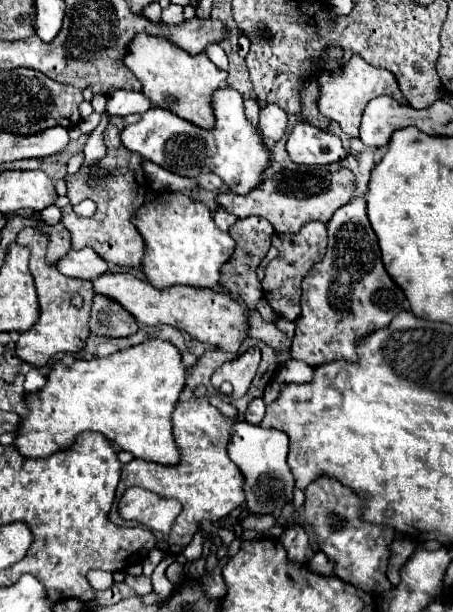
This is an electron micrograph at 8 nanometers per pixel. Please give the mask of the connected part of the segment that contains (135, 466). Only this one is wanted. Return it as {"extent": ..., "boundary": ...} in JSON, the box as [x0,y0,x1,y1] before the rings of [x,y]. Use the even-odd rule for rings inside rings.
{"extent":[117,349,245,555],"boundary":[[[221,349],[207,351],[193,371],[187,377],[185,389],[179,397],[177,409],[173,411],[173,435],[177,435],[177,447],[181,451],[181,461],[175,467],[163,467],[153,461],[143,461],[143,459],[133,459],[131,463],[123,465],[123,475],[121,483],[117,489],[117,501],[129,487],[145,487],[165,499],[179,499],[183,505],[183,511],[179,519],[175,521],[173,529],[169,535],[159,535],[157,547],[167,553],[167,555],[179,555],[183,549],[191,543],[197,527],[201,521],[221,521],[225,519],[233,509],[245,505],[245,489],[243,489],[243,473],[233,465],[233,461],[227,455],[227,443],[231,437],[231,427],[235,421],[229,421],[217,409],[209,403],[209,395],[215,393],[217,389],[211,385],[211,375],[215,367],[221,367],[225,361],[231,361],[239,353],[227,353]],[[197,385],[205,385],[207,393],[203,397],[195,395]]]}

